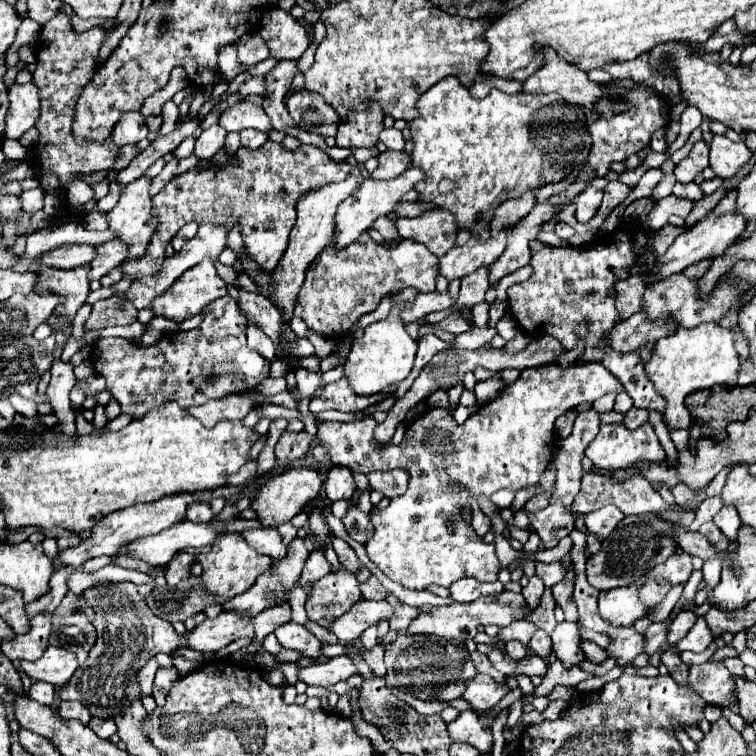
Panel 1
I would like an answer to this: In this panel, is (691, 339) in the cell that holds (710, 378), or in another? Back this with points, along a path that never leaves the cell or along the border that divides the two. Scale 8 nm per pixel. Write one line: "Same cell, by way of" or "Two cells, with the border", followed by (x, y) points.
Same cell, by way of (702, 359)

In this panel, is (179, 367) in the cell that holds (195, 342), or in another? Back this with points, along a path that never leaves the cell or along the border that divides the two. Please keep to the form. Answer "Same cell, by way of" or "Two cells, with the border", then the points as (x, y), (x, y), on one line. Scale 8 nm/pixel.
Same cell, by way of (184, 354)

